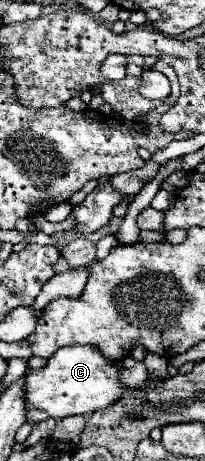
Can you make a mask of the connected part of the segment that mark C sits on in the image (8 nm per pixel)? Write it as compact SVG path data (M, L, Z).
M66 346L48 358L44 368L28 370L24 374L26 388L26 422L38 424L48 418L66 418L74 414L92 414L108 404L114 404L122 394L122 384L116 372L122 364L106 360L94 346Z

